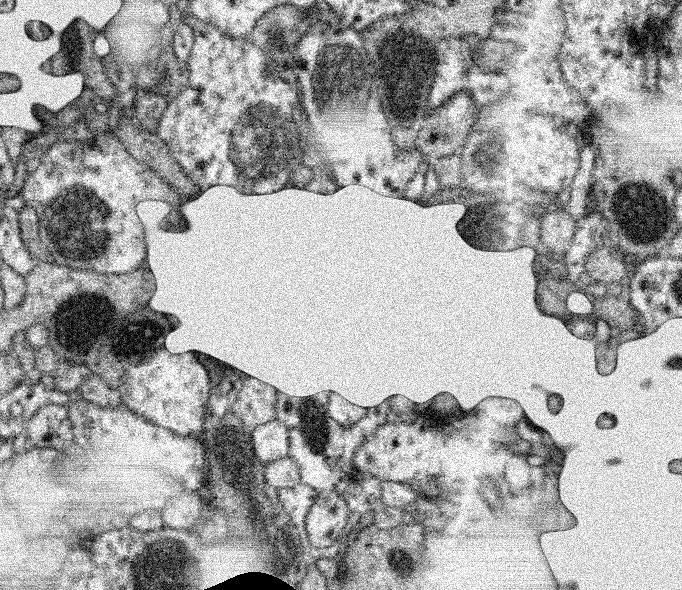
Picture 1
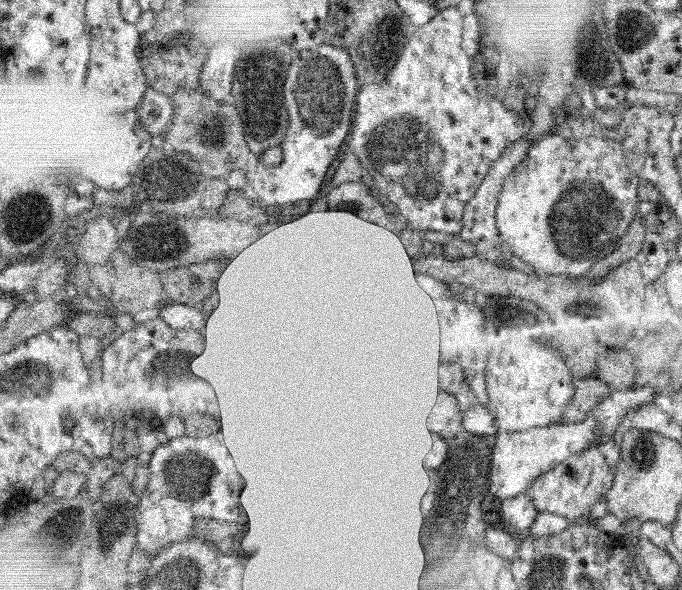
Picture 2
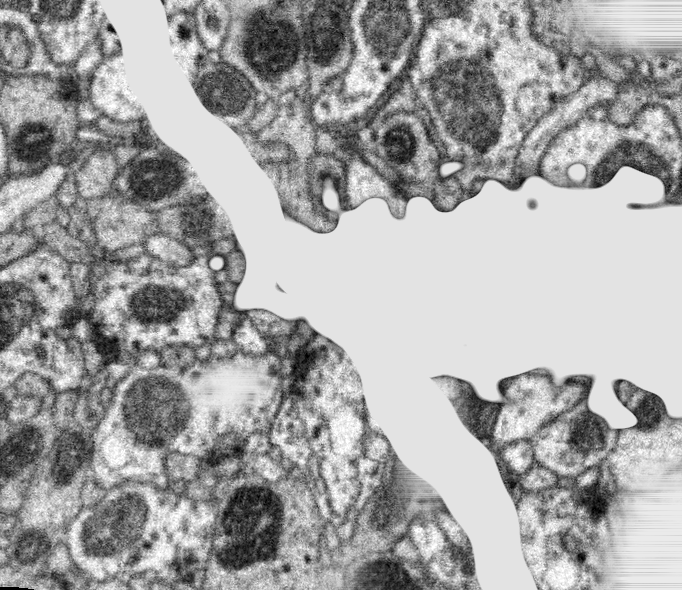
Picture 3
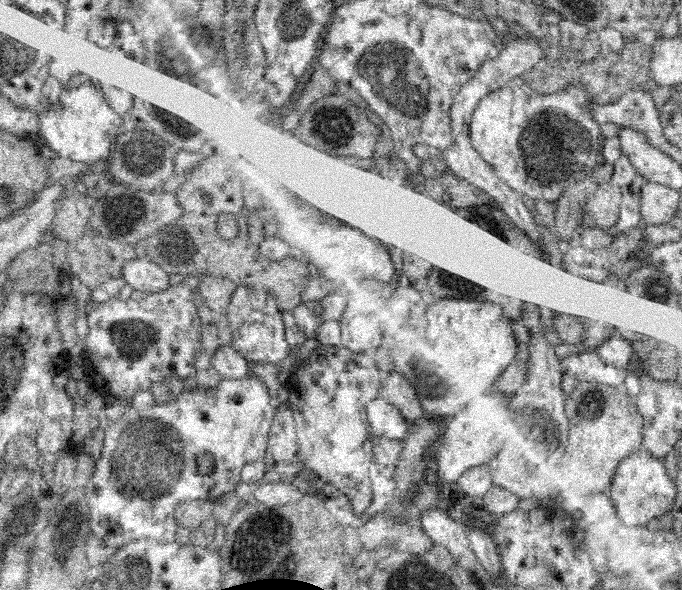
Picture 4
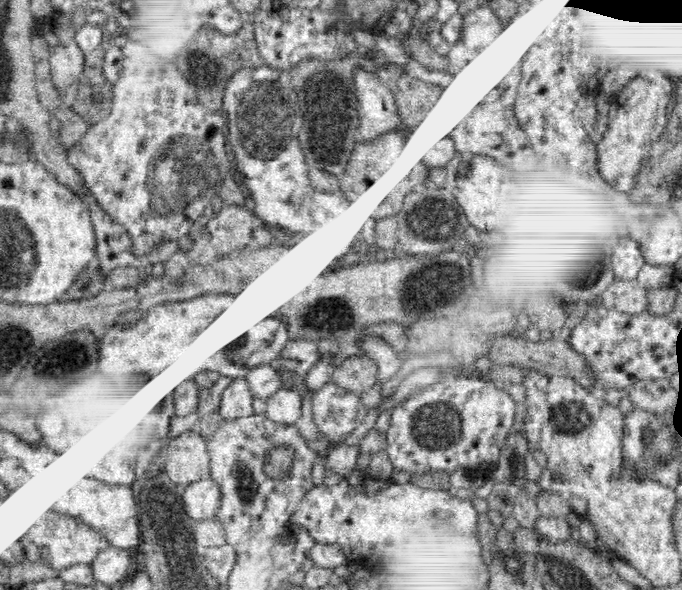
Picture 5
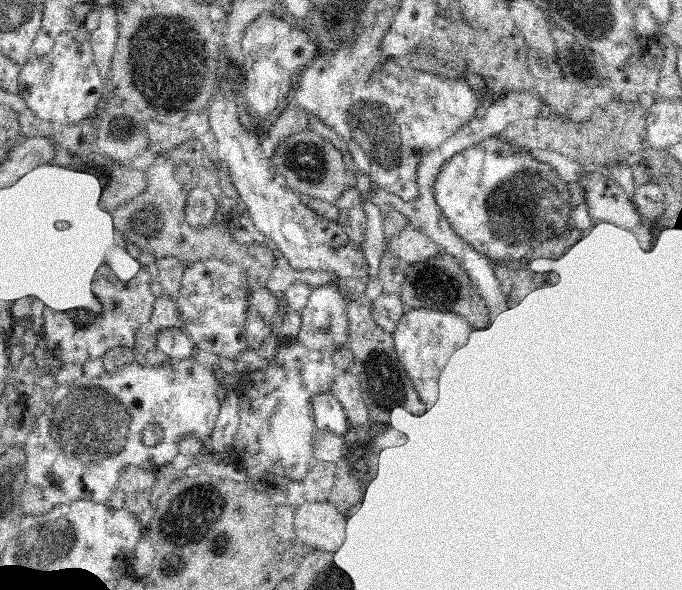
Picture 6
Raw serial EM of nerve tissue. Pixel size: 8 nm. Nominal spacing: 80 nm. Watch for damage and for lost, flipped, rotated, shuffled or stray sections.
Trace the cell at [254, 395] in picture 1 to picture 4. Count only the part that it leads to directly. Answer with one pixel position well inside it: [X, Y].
[396, 390]

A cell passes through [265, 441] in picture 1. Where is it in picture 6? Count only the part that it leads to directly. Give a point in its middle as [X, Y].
[329, 416]

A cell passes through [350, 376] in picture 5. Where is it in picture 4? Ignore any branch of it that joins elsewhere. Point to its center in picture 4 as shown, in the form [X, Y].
[215, 290]

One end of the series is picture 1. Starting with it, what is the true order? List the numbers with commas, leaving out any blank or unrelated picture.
1, 5, 2, 3, 4, 6

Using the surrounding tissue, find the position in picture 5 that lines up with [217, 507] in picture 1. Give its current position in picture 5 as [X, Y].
[143, 563]

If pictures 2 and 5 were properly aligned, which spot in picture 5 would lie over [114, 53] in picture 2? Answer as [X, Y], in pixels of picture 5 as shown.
[494, 99]

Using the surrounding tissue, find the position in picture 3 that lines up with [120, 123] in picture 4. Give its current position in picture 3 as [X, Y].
[204, 59]

